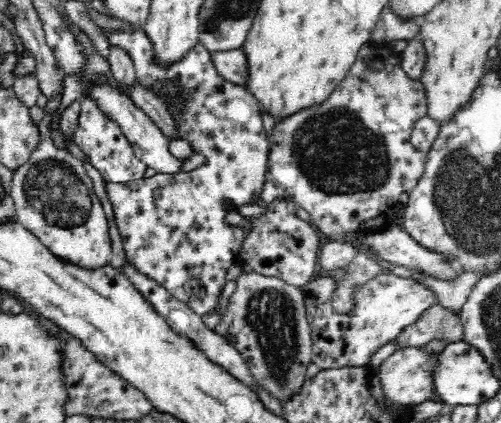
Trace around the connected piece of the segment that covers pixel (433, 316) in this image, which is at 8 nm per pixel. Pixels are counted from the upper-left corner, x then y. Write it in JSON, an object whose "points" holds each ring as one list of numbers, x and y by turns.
{"points":[[438,302,427,309,417,322,406,326,393,341,397,349,402,349,420,347,435,337,441,337,447,342,462,340,459,314,452,314,452,312,441,308]]}

